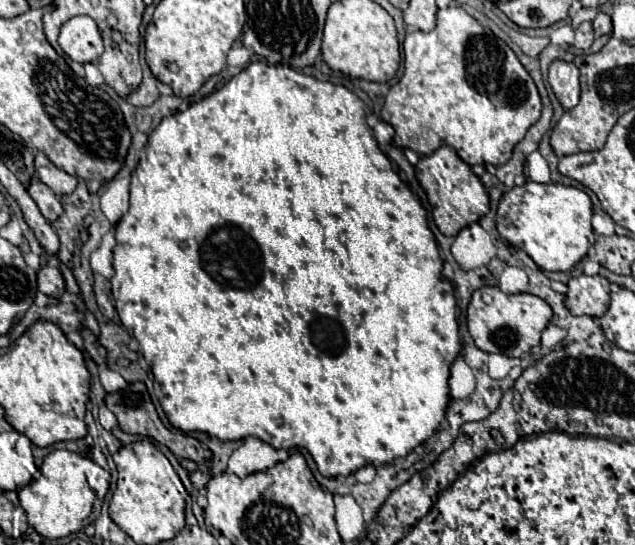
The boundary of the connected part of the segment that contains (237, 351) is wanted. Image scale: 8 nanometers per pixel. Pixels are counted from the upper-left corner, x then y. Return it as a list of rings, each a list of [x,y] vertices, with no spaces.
[[[251,62],[247,68],[243,68],[237,76],[233,76],[221,90],[213,92],[211,96],[199,100],[197,104],[191,104],[185,112],[177,112],[165,120],[149,134],[149,144],[143,148],[143,156],[137,164],[137,170],[133,172],[131,178],[131,202],[129,202],[129,212],[121,218],[121,222],[115,228],[115,238],[117,246],[113,252],[113,278],[111,278],[111,290],[115,298],[115,308],[119,312],[119,318],[123,326],[129,330],[129,334],[139,342],[139,350],[145,356],[150,371],[155,378],[155,394],[161,402],[163,412],[167,414],[169,422],[181,430],[181,432],[205,432],[209,436],[215,436],[219,440],[241,440],[247,436],[255,436],[269,446],[277,450],[293,450],[293,448],[305,448],[319,472],[325,478],[335,478],[335,476],[349,476],[357,472],[363,466],[385,466],[391,464],[395,458],[407,456],[411,450],[415,450],[419,444],[429,440],[433,434],[437,434],[439,424],[445,418],[447,404],[451,400],[449,396],[449,368],[461,354],[461,344],[459,344],[459,326],[455,318],[455,288],[449,280],[443,280],[443,260],[439,256],[439,248],[435,242],[433,232],[429,230],[427,224],[427,210],[423,208],[419,196],[415,196],[409,186],[399,178],[399,174],[393,170],[389,158],[379,150],[373,130],[365,124],[365,110],[363,102],[359,96],[355,96],[351,90],[345,86],[337,86],[331,82],[321,82],[313,76],[305,76],[302,72],[297,72],[289,66],[281,64],[265,64],[265,62]]]

